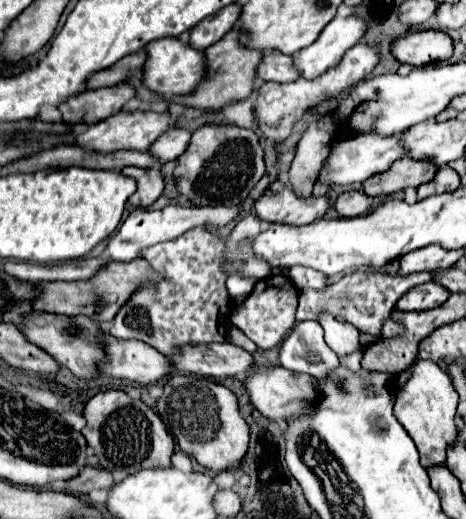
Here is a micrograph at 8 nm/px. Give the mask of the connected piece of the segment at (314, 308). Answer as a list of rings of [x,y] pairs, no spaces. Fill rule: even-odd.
[[[354,270],[348,272],[342,280],[334,282],[332,286],[326,286],[324,290],[312,290],[306,288],[300,292],[300,302],[296,310],[296,320],[316,320],[322,310],[334,314],[336,318],[354,324],[360,332],[380,336],[384,320],[392,314],[396,302],[412,290],[414,286],[432,282],[434,274],[432,272],[418,272],[418,274],[408,274],[408,276],[390,276],[390,274],[380,274],[380,272],[364,272],[364,270]]]

